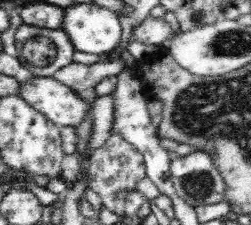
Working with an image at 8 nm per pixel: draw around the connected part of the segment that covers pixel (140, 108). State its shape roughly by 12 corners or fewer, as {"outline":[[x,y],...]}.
{"outline":[[130,68],[117,75],[110,133],[145,160],[161,194],[177,195],[148,95]]}

